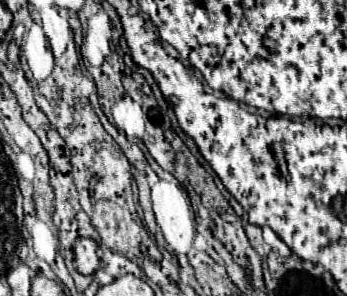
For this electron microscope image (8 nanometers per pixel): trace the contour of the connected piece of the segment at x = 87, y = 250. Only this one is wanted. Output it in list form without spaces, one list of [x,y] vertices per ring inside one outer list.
[[[78,237],[74,243],[74,261],[76,261],[76,269],[82,275],[92,275],[98,269],[98,255],[96,255],[98,243],[94,239],[88,237]]]

